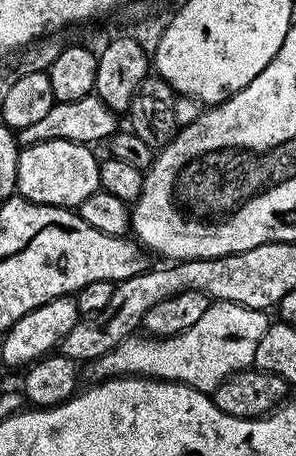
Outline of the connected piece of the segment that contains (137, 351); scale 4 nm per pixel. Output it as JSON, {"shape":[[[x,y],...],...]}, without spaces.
{"shape":[[[212,301],[211,307],[185,332],[168,338],[132,336],[126,338],[113,352],[101,356],[93,370],[104,379],[116,376],[158,378],[161,382],[182,382],[195,390],[213,392],[230,375],[246,370],[257,356],[257,344],[265,336],[268,315],[261,310],[245,308],[232,302]]]}

